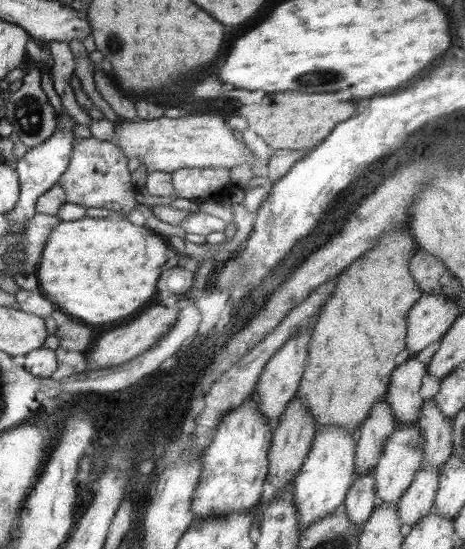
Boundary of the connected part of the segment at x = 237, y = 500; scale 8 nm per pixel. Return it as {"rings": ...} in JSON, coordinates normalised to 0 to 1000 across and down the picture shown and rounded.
{"rings":[[[551,723],[525,729],[492,749],[460,783],[454,805],[432,829],[430,876],[413,907],[419,949],[529,933],[574,903],[576,823],[589,776],[557,747]]]}

